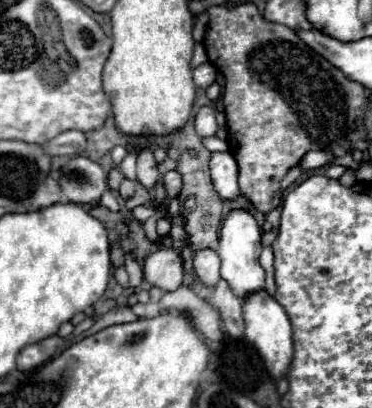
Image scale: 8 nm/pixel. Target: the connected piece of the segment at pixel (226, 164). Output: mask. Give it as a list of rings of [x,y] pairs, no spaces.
[[[213,153],[211,155],[211,179],[215,191],[223,199],[237,199],[239,183],[237,183],[237,163],[231,153]]]

